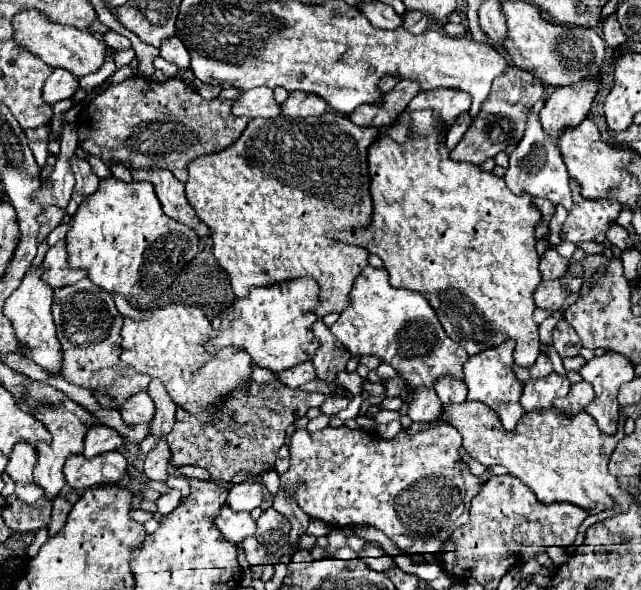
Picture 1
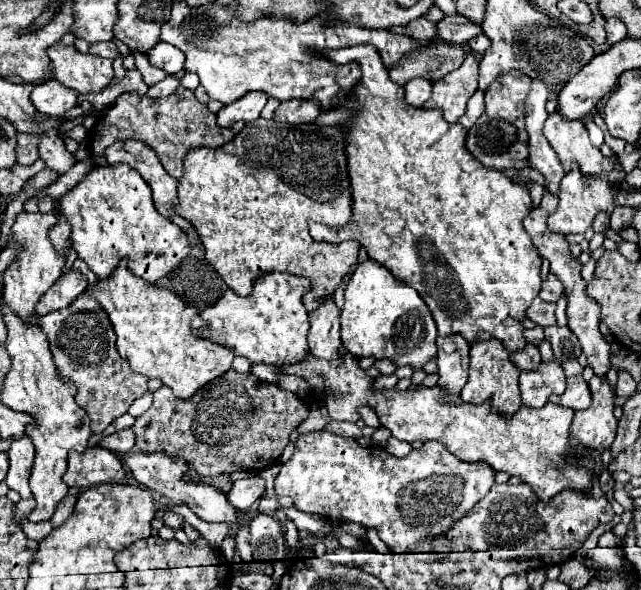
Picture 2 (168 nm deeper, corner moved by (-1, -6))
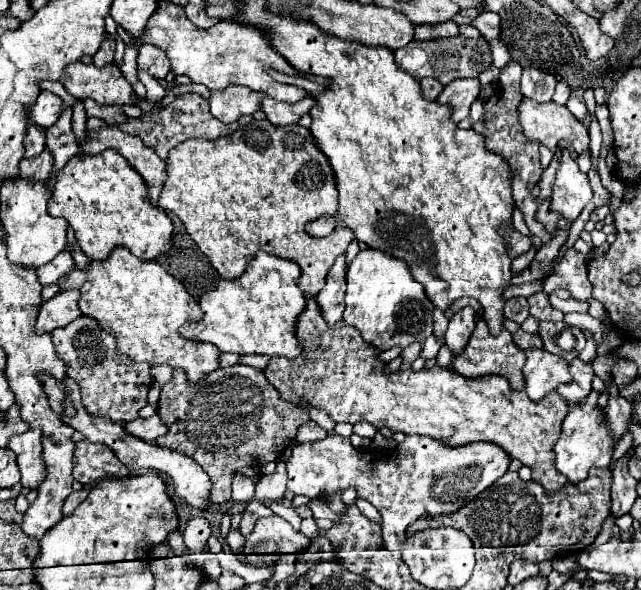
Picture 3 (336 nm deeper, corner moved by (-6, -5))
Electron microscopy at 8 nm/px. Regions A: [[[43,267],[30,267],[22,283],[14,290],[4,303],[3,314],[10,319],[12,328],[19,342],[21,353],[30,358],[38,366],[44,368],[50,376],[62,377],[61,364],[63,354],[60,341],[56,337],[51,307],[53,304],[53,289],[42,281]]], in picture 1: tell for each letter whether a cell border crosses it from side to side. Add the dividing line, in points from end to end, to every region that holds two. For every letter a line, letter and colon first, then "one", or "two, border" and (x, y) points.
A: one

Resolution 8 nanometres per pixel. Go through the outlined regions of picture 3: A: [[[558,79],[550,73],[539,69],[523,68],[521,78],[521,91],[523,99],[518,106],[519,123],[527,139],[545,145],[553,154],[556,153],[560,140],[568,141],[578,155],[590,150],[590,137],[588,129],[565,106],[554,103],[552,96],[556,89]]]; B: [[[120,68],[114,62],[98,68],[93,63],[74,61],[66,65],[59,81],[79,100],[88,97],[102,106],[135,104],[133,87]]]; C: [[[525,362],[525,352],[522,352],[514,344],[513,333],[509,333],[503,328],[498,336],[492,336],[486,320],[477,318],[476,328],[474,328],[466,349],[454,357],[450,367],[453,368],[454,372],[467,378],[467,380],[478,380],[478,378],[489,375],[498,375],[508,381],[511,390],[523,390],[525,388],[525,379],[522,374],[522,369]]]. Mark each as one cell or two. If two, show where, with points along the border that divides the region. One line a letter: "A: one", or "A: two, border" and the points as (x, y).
A: two, border (523, 98), (530, 98), (538, 102), (551, 101)
B: one
C: one

